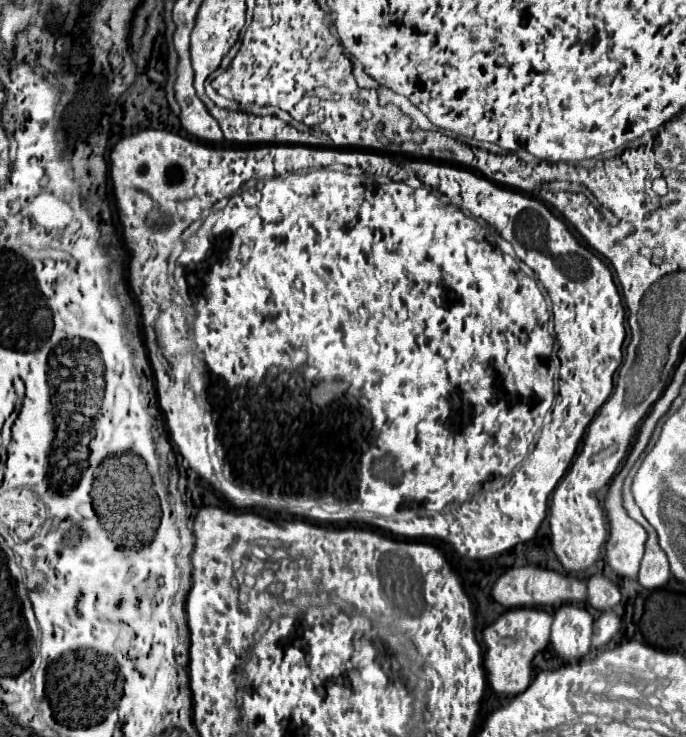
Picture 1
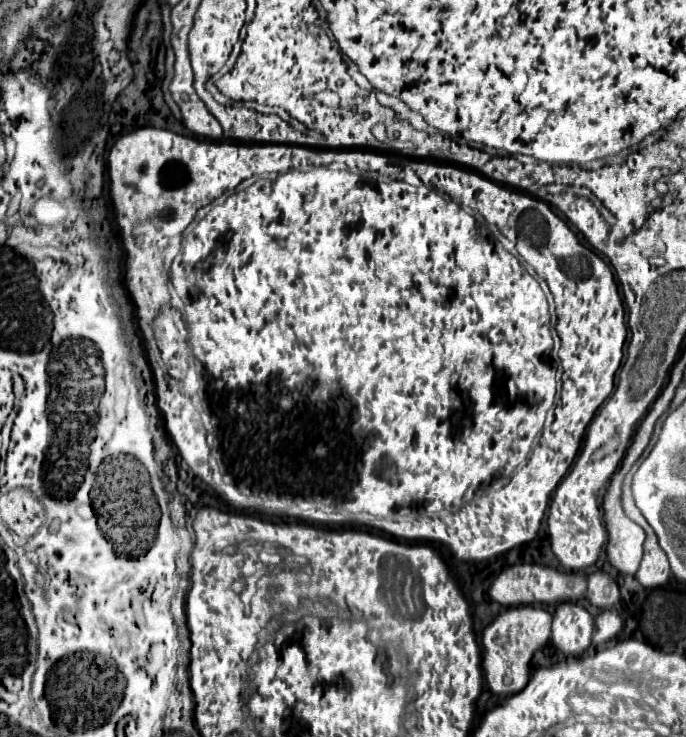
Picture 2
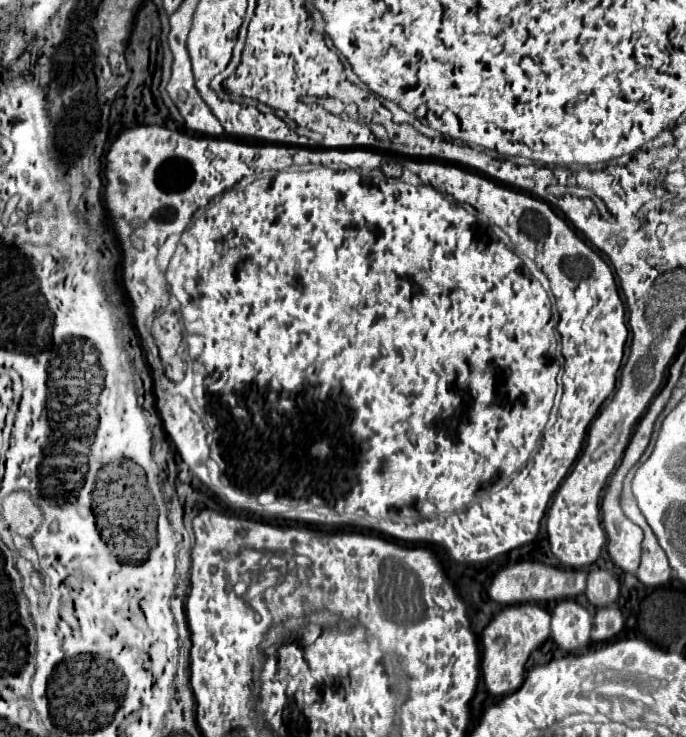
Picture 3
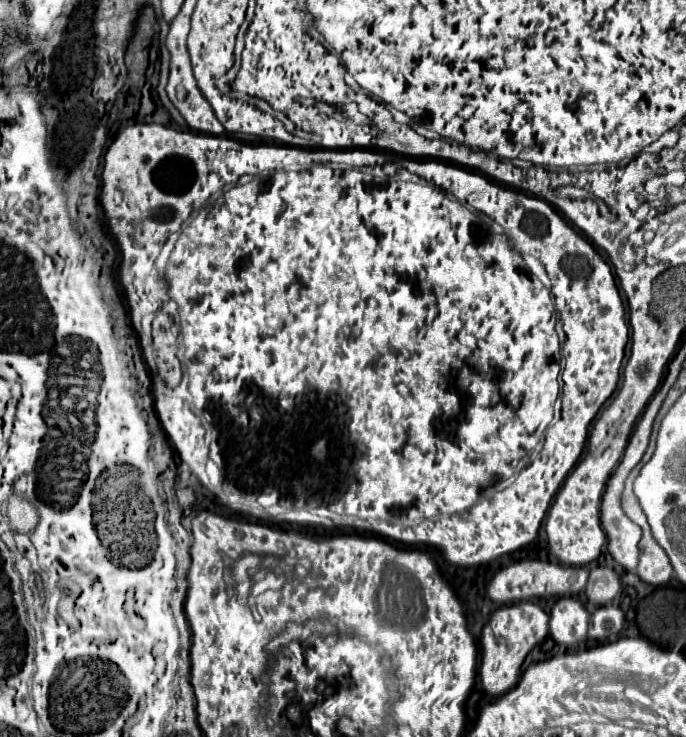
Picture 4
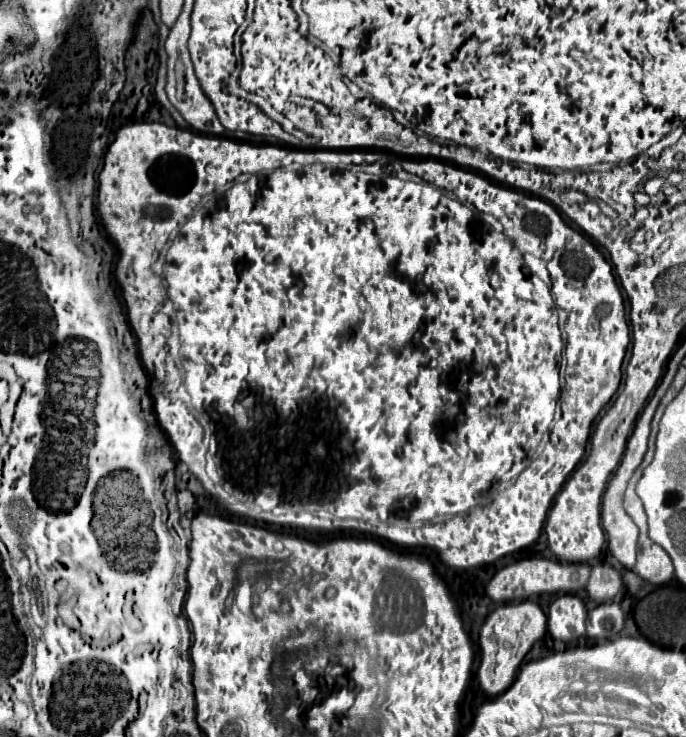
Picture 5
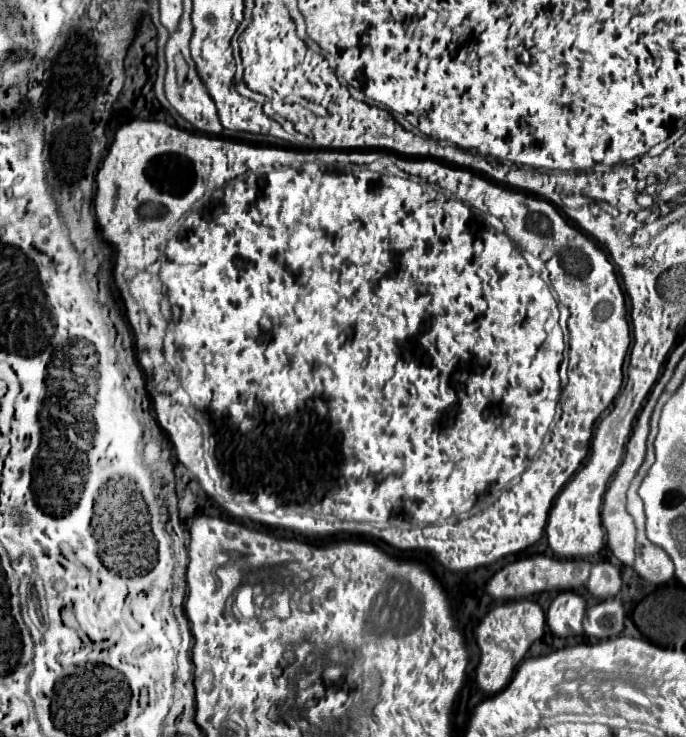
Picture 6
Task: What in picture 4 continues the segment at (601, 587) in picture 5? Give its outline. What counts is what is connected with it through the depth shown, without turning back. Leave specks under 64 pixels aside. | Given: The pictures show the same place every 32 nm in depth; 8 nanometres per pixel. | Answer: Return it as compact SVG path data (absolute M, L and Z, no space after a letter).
M594 566L590 570L586 596L596 606L612 602L620 594L620 588L622 588L620 576L612 568L608 568L608 566Z

